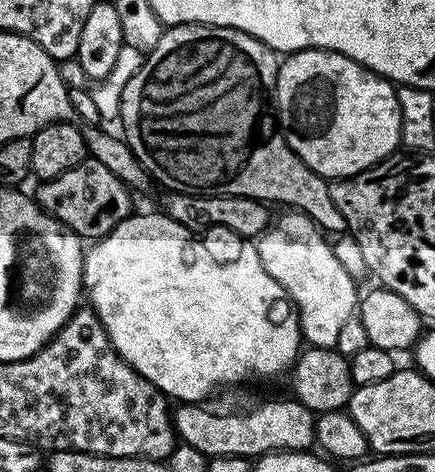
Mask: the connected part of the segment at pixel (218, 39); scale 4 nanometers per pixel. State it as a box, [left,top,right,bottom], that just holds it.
[119,24,348,232]

